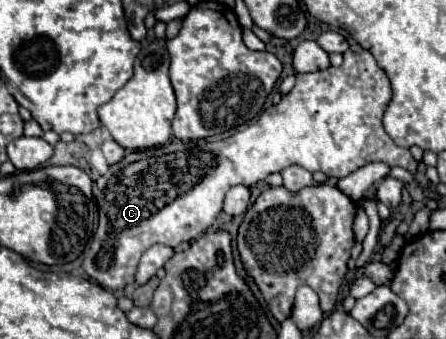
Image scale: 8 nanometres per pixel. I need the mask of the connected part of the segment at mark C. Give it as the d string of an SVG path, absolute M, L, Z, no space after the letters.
M352 40L350 48L344 52L344 64L320 72L296 74L294 90L280 100L278 106L270 106L254 124L234 136L208 142L208 140L172 140L168 146L148 148L126 154L120 162L112 164L110 170L96 180L98 192L98 228L92 238L90 248L84 252L82 268L84 272L106 290L118 290L134 284L134 274L140 256L154 244L178 246L180 242L190 242L198 238L220 214L226 192L236 186L252 186L262 182L268 174L280 172L286 166L298 164L310 172L324 172L328 178L344 178L370 162L386 162L390 166L402 166L416 174L418 162L412 158L410 150L404 150L392 142L382 126L382 116L392 100L390 80L384 70L376 64L374 56Z

